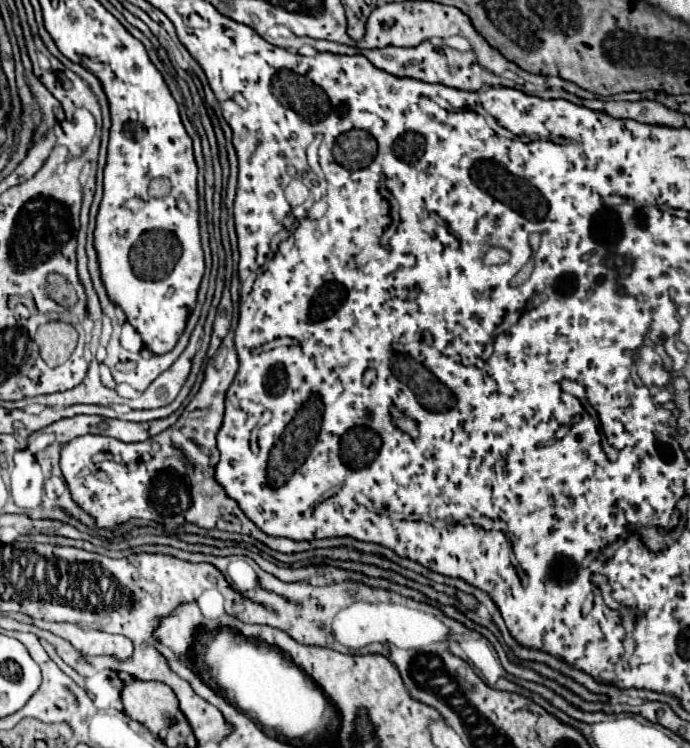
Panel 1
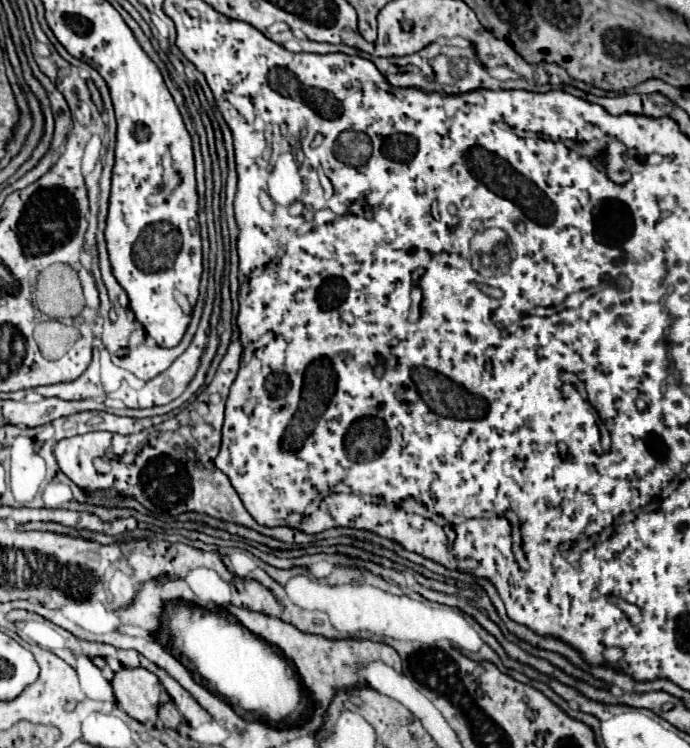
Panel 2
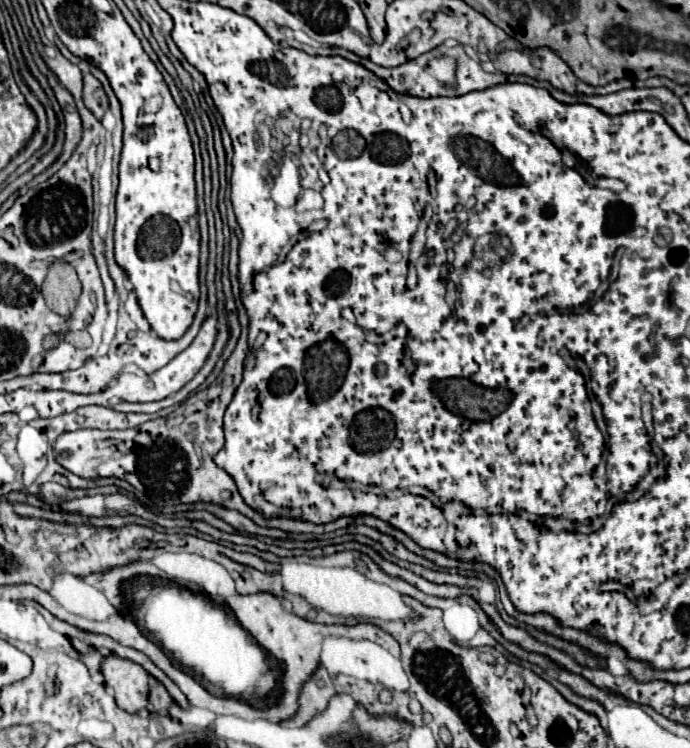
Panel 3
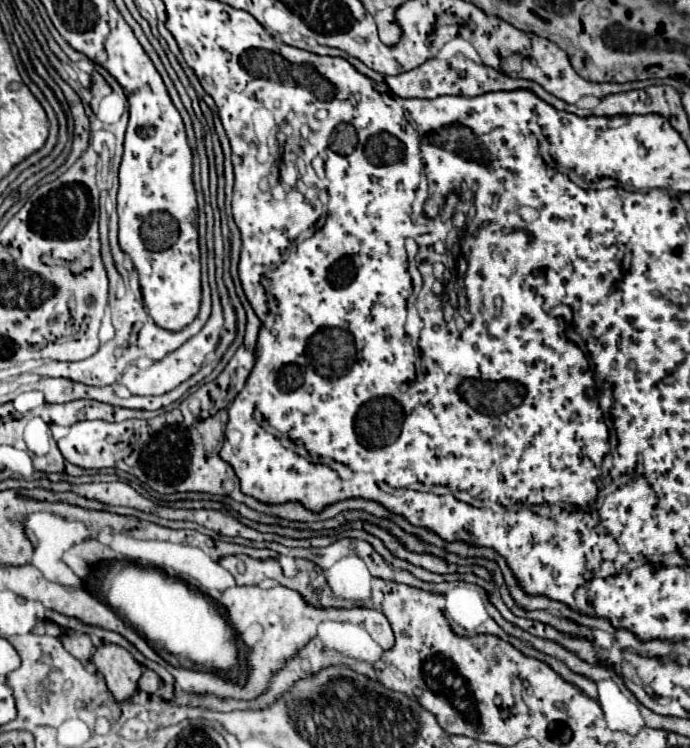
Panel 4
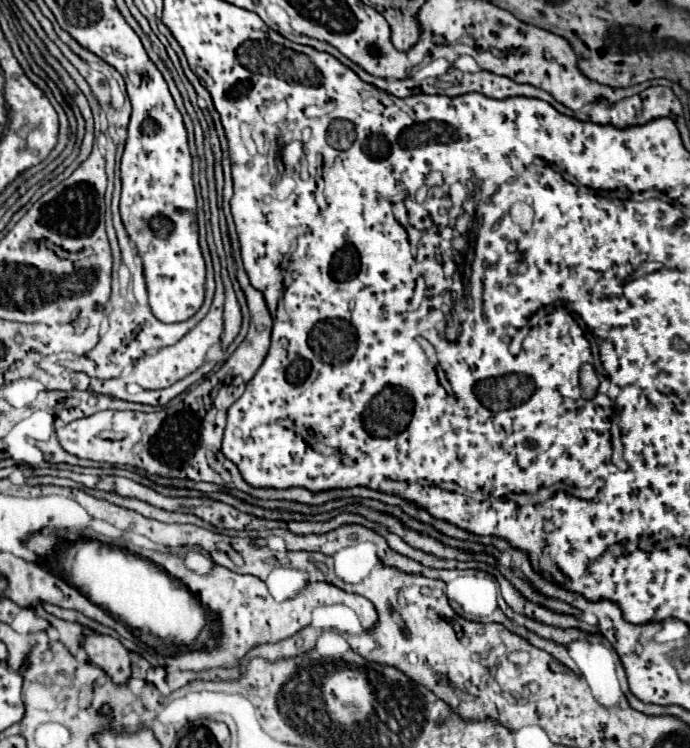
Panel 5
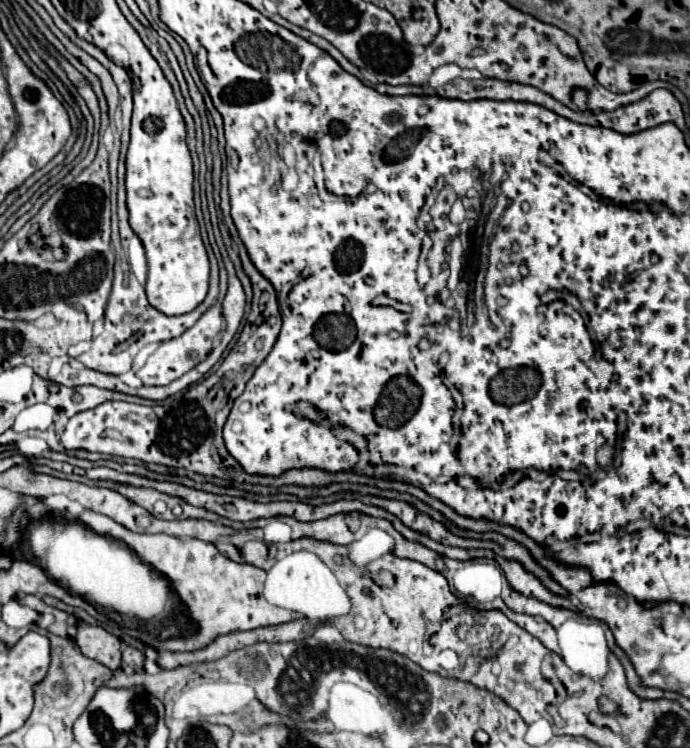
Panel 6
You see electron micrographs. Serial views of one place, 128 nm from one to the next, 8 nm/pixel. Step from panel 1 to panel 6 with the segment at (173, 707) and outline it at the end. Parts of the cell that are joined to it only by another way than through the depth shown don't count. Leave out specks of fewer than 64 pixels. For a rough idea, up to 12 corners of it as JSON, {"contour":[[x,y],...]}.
{"contour":[[80,622],[74,642],[84,656],[120,668],[120,640]]}

